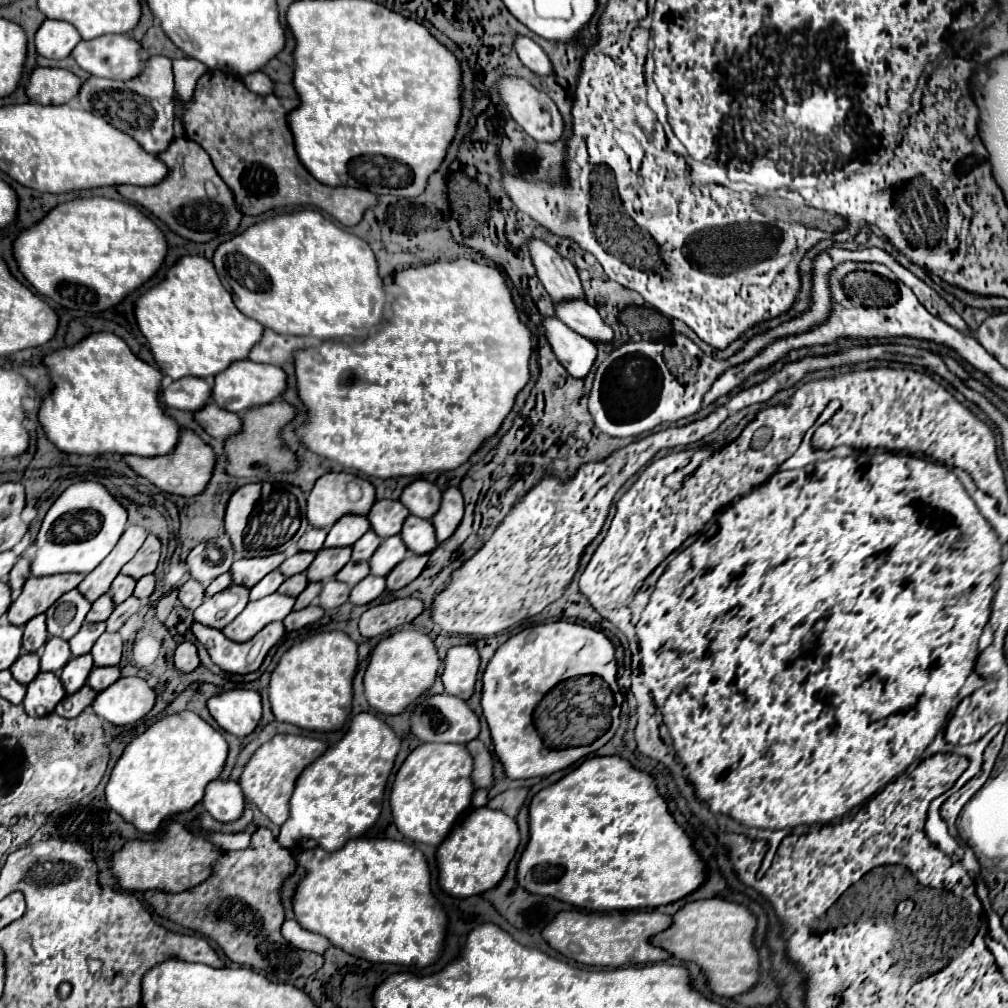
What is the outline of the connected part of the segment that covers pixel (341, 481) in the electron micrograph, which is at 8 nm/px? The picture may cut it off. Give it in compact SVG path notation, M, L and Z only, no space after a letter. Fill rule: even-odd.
M328 473L314 483L306 499L304 517L310 527L330 529L344 515L366 515L372 505L374 505L374 487L368 481L350 473Z

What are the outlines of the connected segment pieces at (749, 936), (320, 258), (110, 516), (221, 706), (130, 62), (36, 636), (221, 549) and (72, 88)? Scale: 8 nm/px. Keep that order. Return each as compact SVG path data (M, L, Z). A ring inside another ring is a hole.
M702 899L692 901L674 915L674 923L664 933L658 933L652 941L664 947L674 957L698 963L710 983L714 995L736 997L750 991L760 979L760 955L754 947L756 917L746 905L726 899Z
M296 211L256 223L242 235L222 243L212 261L222 285L232 293L234 305L246 317L256 319L262 327L268 327L280 335L312 335L318 341L366 337L374 325L384 321L386 295L370 245L334 225L318 211Z
M80 481L70 485L52 503L42 519L36 535L36 555L30 567L30 575L48 577L58 573L82 573L88 575L98 563L112 551L126 527L126 509L112 497L100 483Z
M232 689L216 693L208 701L210 715L216 723L234 737L248 737L260 723L260 695L250 689Z
M104 35L92 41L80 41L72 57L94 77L128 81L144 71L142 45L132 35Z
M38 615L24 625L24 637L22 637L22 651L24 653L34 653L46 643L48 633L46 633L44 619L46 619L46 615Z
M228 535L196 545L186 557L190 577L202 585L208 585L218 575L230 571L232 563L234 563L234 551Z
M38 67L30 75L26 95L40 105L64 105L80 93L82 81L66 69Z

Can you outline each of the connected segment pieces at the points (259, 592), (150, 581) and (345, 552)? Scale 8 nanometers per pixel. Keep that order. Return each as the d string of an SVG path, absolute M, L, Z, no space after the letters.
M274 569L272 573L268 573L266 577L262 577L252 589L250 589L250 601L256 601L256 599L262 599L262 597L266 597L266 595L272 595L282 583L284 583L284 575L278 571L278 569Z
M146 575L146 577L142 577L142 579L138 579L138 583L136 583L136 589L134 589L134 597L138 597L138 599L142 599L142 597L146 597L146 595L150 595L152 591L154 591L154 585L156 585L156 579L154 579L154 575Z
M338 547L338 549L320 549L316 553L316 559L306 571L308 583L318 583L334 577L348 561L350 561L350 547Z

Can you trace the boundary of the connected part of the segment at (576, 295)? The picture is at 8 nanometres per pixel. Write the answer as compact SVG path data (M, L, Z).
M530 239L528 245L540 283L544 285L554 303L562 303L568 299L584 299L584 289L578 271L566 257L562 257L558 251L554 251L540 239Z

